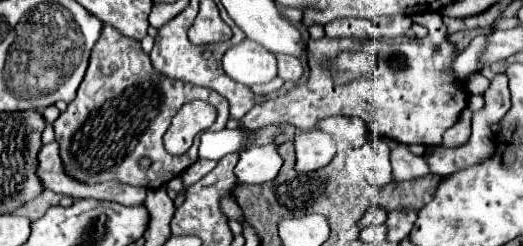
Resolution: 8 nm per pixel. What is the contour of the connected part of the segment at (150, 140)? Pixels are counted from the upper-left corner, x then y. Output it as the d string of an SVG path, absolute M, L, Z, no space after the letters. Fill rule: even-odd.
M103 24L101 36L99 36L97 44L93 46L93 52L89 58L87 74L77 90L77 98L73 102L69 102L67 110L61 112L61 116L53 122L53 130L55 130L57 142L61 146L61 158L65 162L67 174L85 184L119 180L123 184L143 186L147 190L165 186L165 182L179 176L183 170L187 170L198 159L199 141L203 132L195 137L193 146L183 156L171 156L163 148L163 134L167 132L171 118L177 114L181 104L185 104L189 100L205 100L205 102L213 104L219 114L217 122L221 126L211 126L210 129L225 128L225 124L229 120L229 102L221 94L217 94L211 88L201 88L201 86L193 86L187 82L175 82L175 80L167 78L165 74L161 74L153 68L149 54L145 54L141 50L141 44L137 40L129 40L127 36L121 36L121 32L117 32L113 26ZM139 156L151 158L153 164L149 170L139 168L139 164L137 164Z

